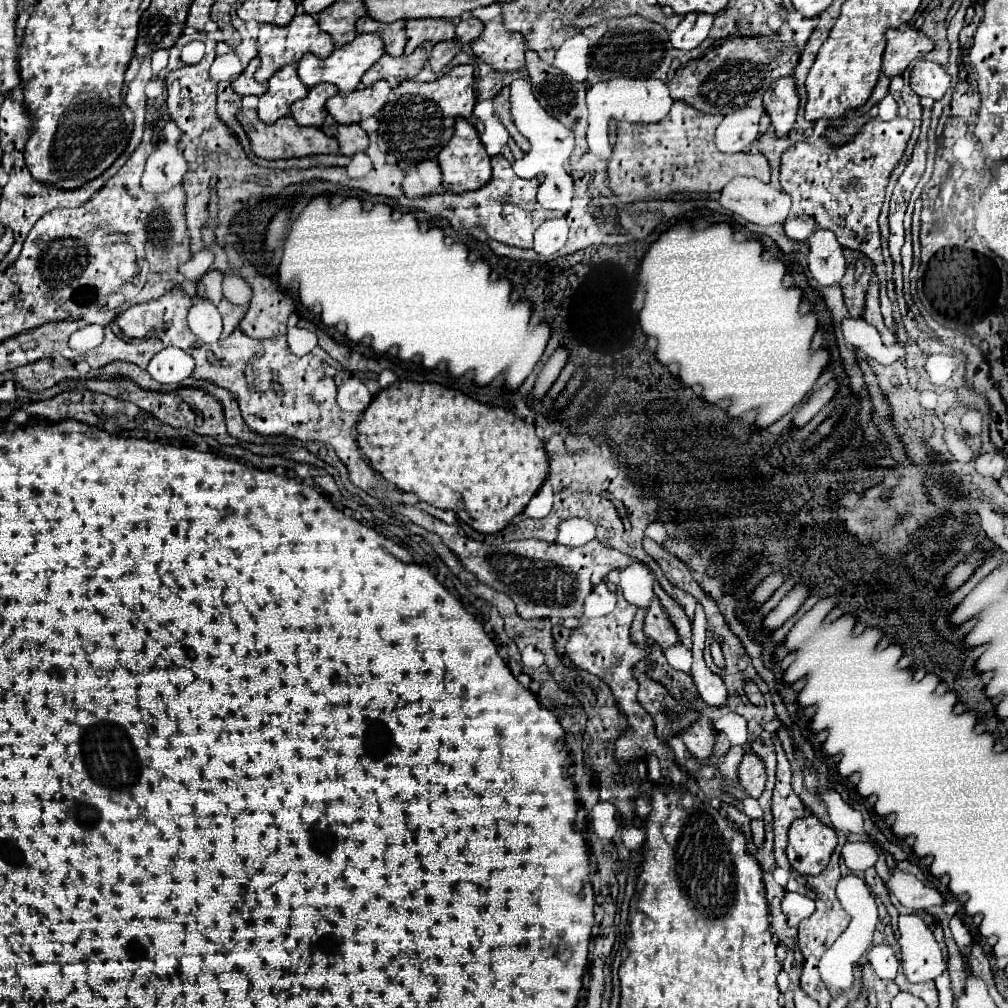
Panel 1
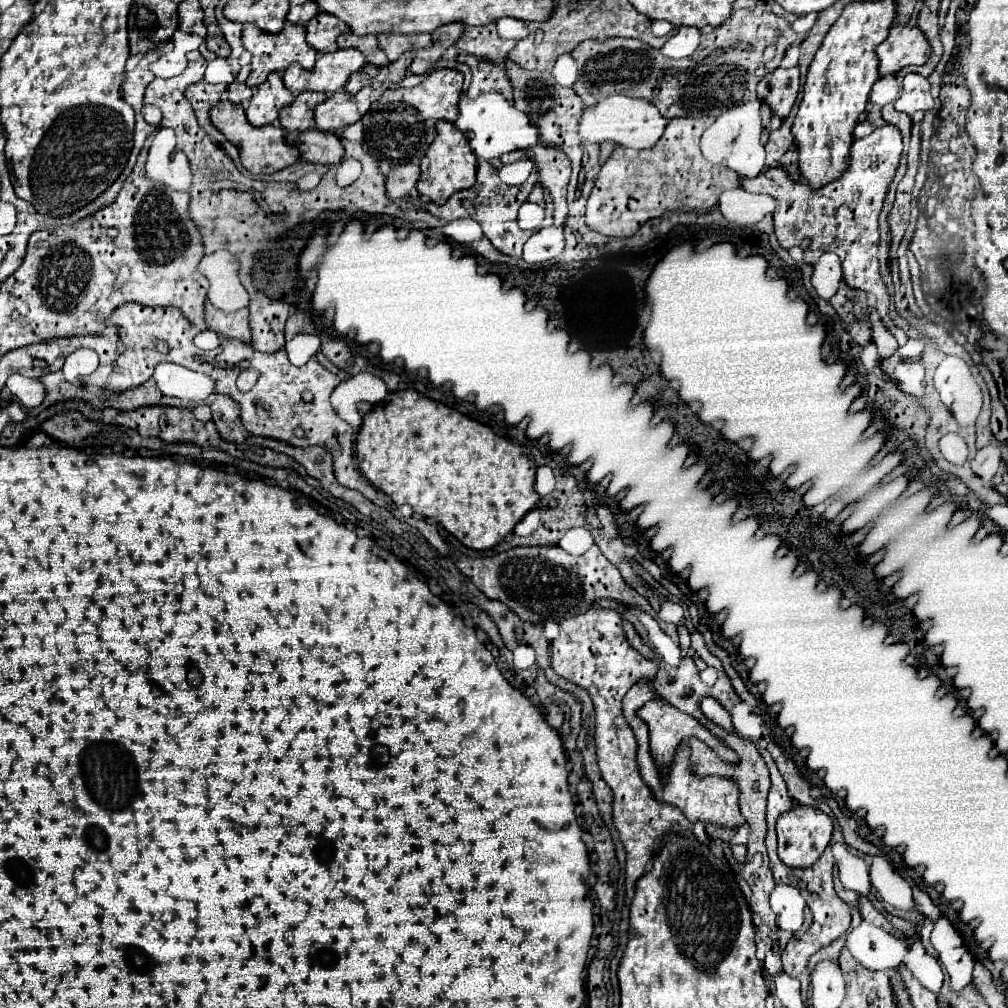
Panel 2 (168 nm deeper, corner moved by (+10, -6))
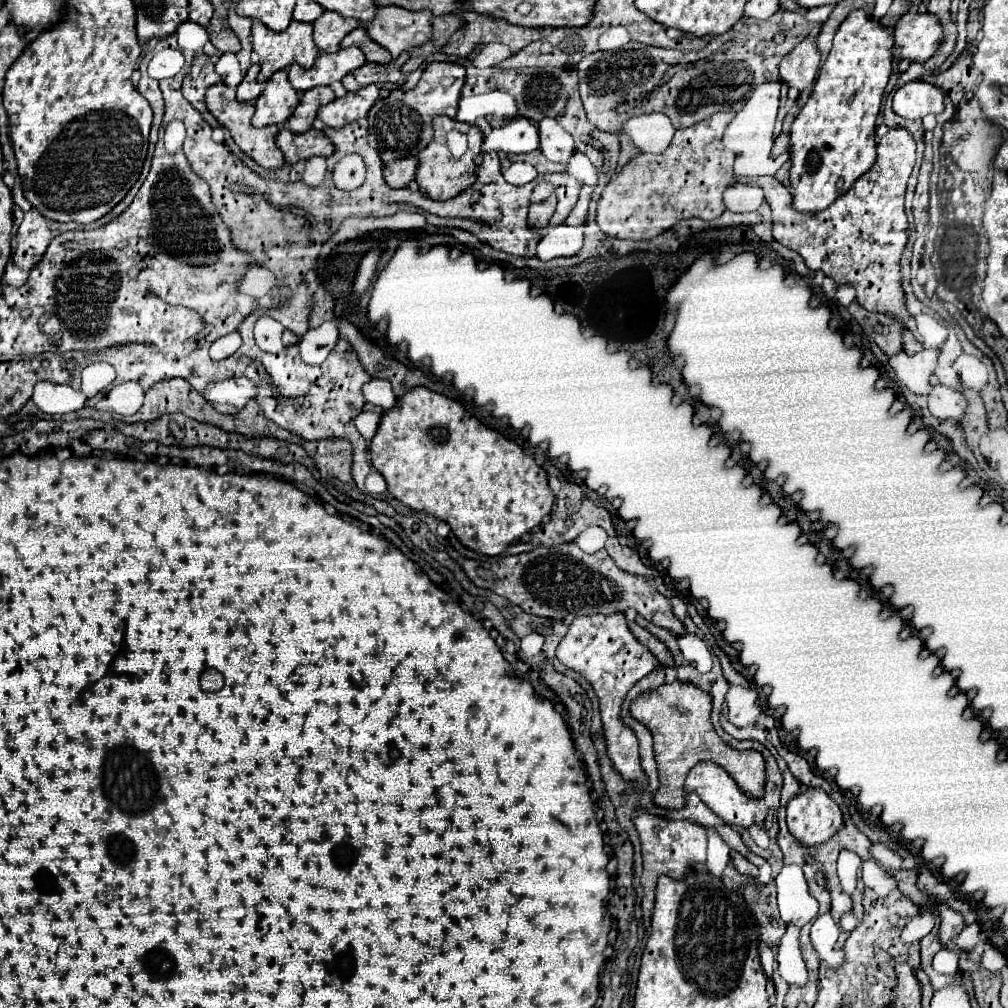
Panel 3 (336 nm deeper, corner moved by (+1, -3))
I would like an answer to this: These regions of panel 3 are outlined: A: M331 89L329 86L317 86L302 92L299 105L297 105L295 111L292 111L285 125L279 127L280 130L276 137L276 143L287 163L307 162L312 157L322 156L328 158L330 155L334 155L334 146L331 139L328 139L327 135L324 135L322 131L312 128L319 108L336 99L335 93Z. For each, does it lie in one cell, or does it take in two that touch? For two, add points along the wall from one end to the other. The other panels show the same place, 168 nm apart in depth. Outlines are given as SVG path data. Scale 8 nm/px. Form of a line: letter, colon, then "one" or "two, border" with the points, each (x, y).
A: two, border (285, 125), (294, 132), (304, 132), (311, 128)

